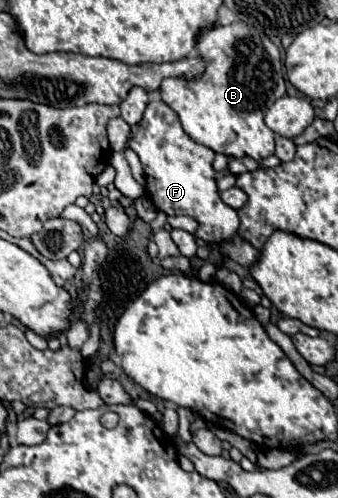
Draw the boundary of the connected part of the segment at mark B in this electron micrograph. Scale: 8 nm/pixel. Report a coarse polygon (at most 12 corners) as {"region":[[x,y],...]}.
{"region":[[246,23],[198,37],[198,81],[162,101],[196,143],[274,155],[264,113],[286,93],[278,47]]}

